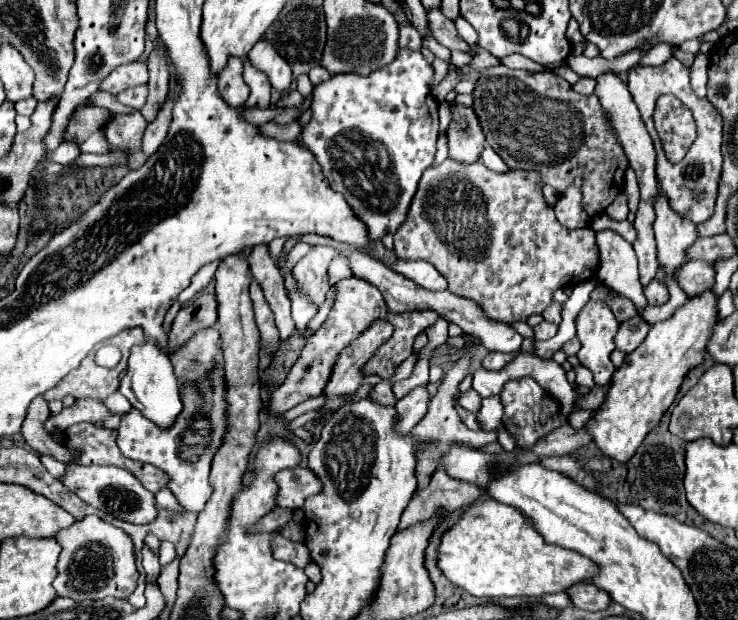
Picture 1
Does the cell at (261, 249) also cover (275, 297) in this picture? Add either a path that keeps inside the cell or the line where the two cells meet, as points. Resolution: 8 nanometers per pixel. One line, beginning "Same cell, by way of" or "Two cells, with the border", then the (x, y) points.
Same cell, by way of (269, 270)

